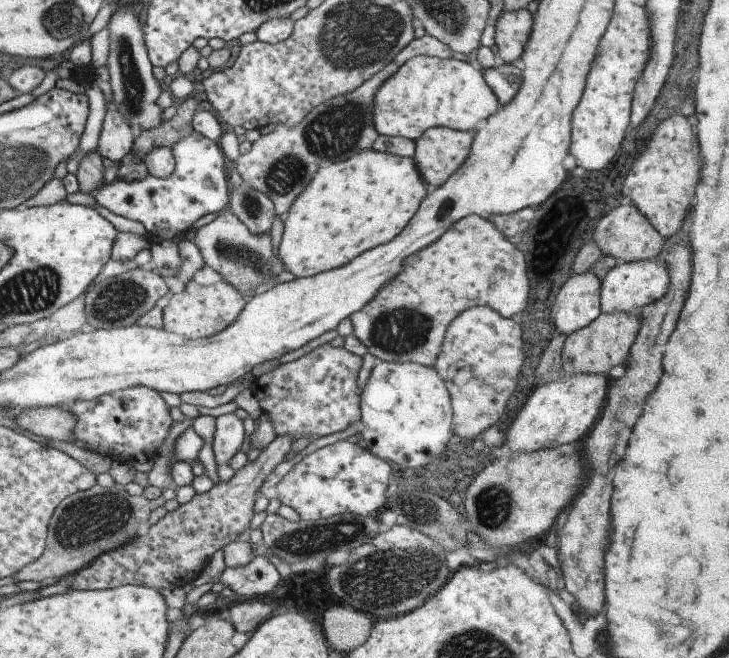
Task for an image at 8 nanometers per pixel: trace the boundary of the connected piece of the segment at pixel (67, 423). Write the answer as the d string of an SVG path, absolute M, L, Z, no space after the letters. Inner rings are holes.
M33 408L33 410L23 410L23 412L13 412L17 418L19 428L43 436L43 438L57 438L65 442L81 442L73 440L75 428L77 428L77 418L71 414L71 410L61 410L61 408Z

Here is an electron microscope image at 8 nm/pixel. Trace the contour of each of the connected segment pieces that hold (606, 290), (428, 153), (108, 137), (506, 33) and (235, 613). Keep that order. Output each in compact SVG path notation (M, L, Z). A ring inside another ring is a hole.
M637 260L637 262L617 262L601 280L601 312L609 314L633 314L643 306L649 306L661 300L667 292L669 270L655 260Z
M429 128L415 142L415 164L427 188L439 188L449 180L463 160L467 160L475 132L457 132L449 128ZM463 136L463 138L457 138Z
M111 98L103 134L101 134L99 154L103 158L109 158L109 160L121 164L121 158L125 158L129 152L135 152L135 148L137 148L137 138L133 134L133 128L119 114L119 108L117 108L115 100Z
M527 8L511 12L503 10L503 14L499 14L495 22L495 46L499 62L519 64L531 26L533 26L533 16L527 12Z
M245 600L237 606L233 606L227 614L231 618L231 622L237 626L237 632L249 632L255 634L265 622L267 618L273 614L273 604L265 602L265 600Z

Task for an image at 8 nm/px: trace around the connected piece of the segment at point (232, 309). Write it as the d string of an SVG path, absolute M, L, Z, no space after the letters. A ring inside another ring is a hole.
M221 280L213 286L201 286L201 284L187 284L185 290L171 298L169 306L165 308L165 330L169 334L185 336L187 340L203 340L213 338L225 330L229 330L241 314L247 310L249 300L235 290L235 286L227 280Z

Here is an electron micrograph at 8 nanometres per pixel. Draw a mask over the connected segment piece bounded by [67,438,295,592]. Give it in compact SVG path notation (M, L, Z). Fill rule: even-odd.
M277 438L255 462L247 462L245 468L237 470L233 480L217 484L207 494L197 494L191 502L179 506L175 512L167 512L165 518L155 524L147 536L135 538L129 546L103 554L91 566L67 582L75 592L95 592L95 590L115 590L121 586L143 586L143 588L173 588L183 584L193 584L217 550L225 550L229 544L249 530L251 520L257 512L259 488L265 484L267 476L285 460L285 454L293 446L293 438Z

